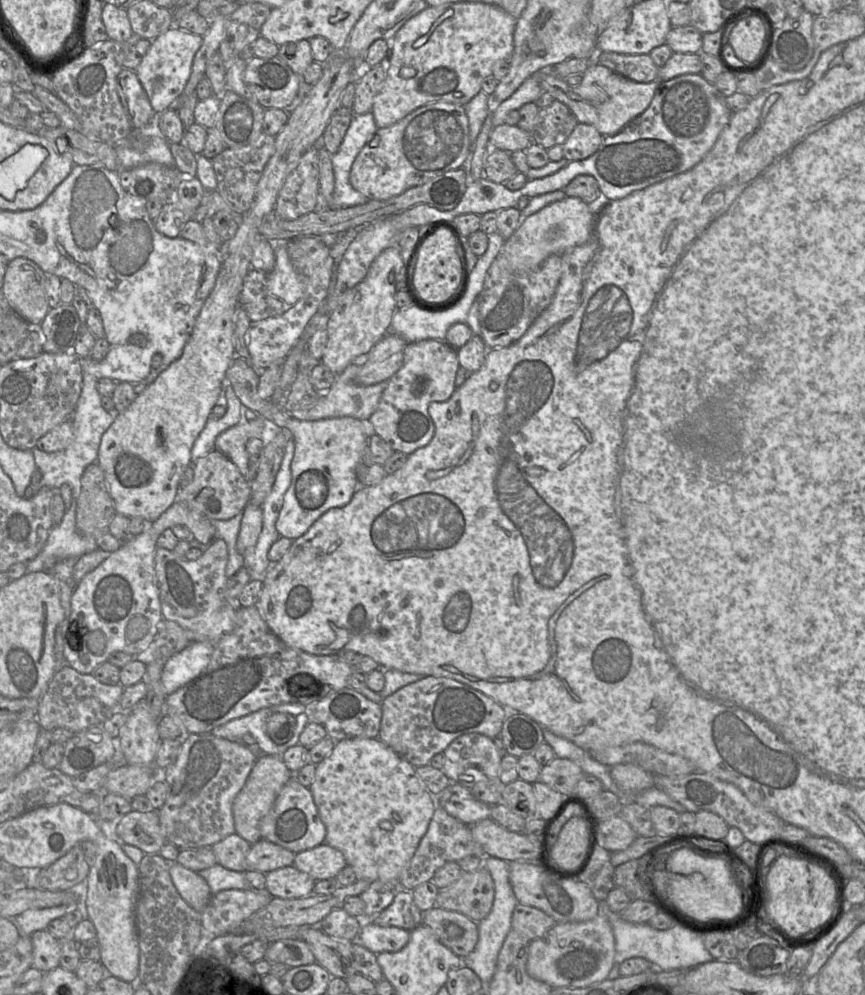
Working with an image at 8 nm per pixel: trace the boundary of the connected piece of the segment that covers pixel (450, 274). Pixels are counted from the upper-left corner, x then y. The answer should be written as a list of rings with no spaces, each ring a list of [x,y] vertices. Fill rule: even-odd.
[[[440,228],[420,246],[414,264],[409,268],[410,287],[416,298],[425,304],[437,304],[452,295],[458,287],[464,251],[457,248],[451,232]]]

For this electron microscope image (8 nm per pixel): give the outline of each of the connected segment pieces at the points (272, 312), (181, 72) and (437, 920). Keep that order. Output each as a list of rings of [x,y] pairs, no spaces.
[[[251,268],[244,280],[239,304],[251,322],[265,320],[283,314],[289,307],[268,289],[266,273]]]
[[[172,26],[151,41],[150,47],[134,70],[155,113],[175,105],[185,89],[191,74],[195,53],[202,44],[202,36],[188,33]]]
[[[439,907],[422,911],[421,924],[430,927],[441,944],[464,958],[478,941],[477,922],[467,916]]]

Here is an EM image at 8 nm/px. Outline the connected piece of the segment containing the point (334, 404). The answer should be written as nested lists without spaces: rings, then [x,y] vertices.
[[[351,365],[337,375],[331,388],[306,412],[306,421],[352,417],[368,420],[375,412],[388,381],[362,386],[354,382],[361,366]]]

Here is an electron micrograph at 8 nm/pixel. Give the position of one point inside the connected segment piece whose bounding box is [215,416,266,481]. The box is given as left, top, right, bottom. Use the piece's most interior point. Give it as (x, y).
(232, 442)

